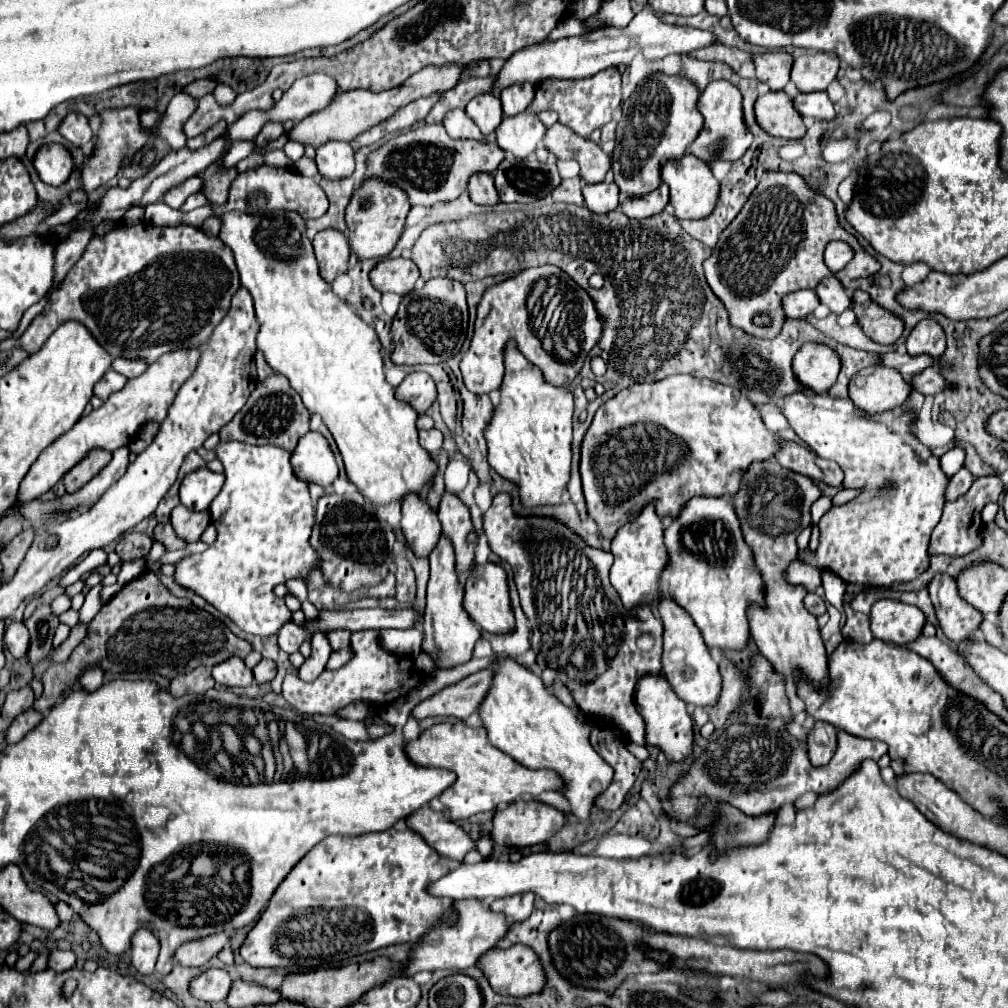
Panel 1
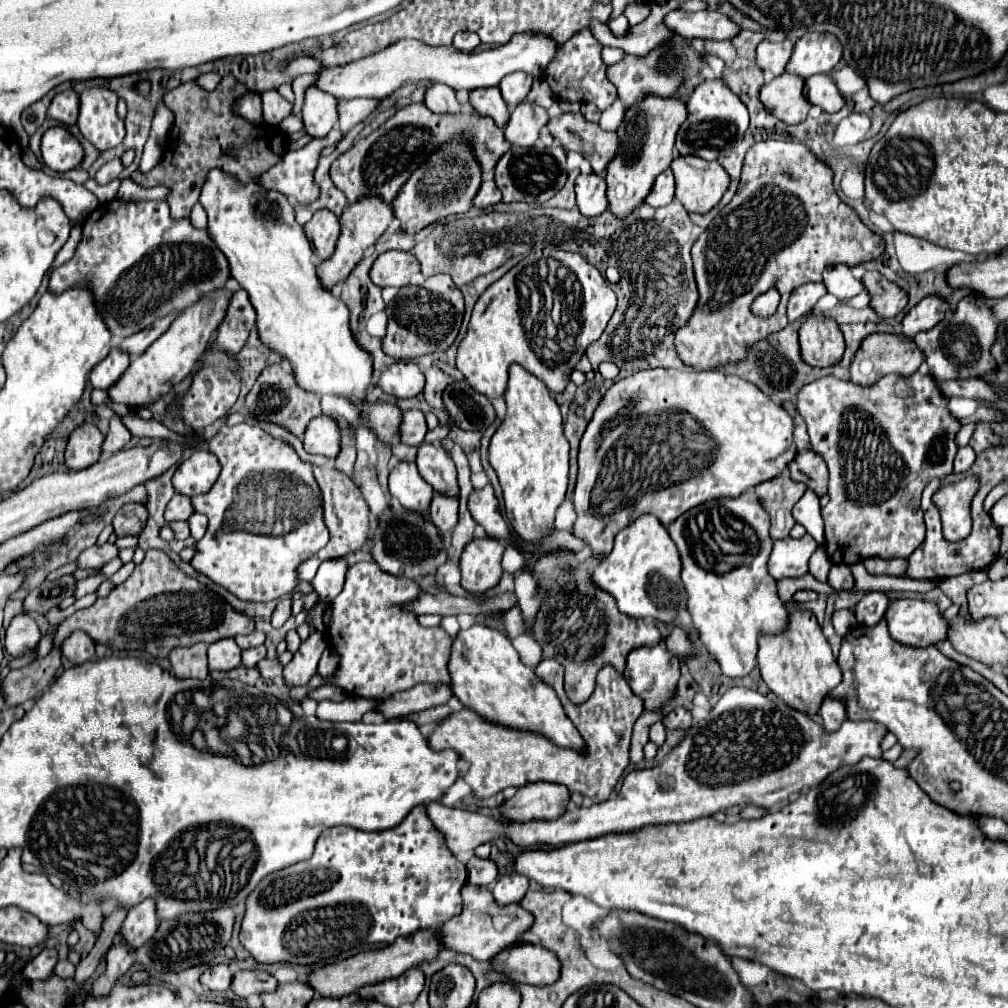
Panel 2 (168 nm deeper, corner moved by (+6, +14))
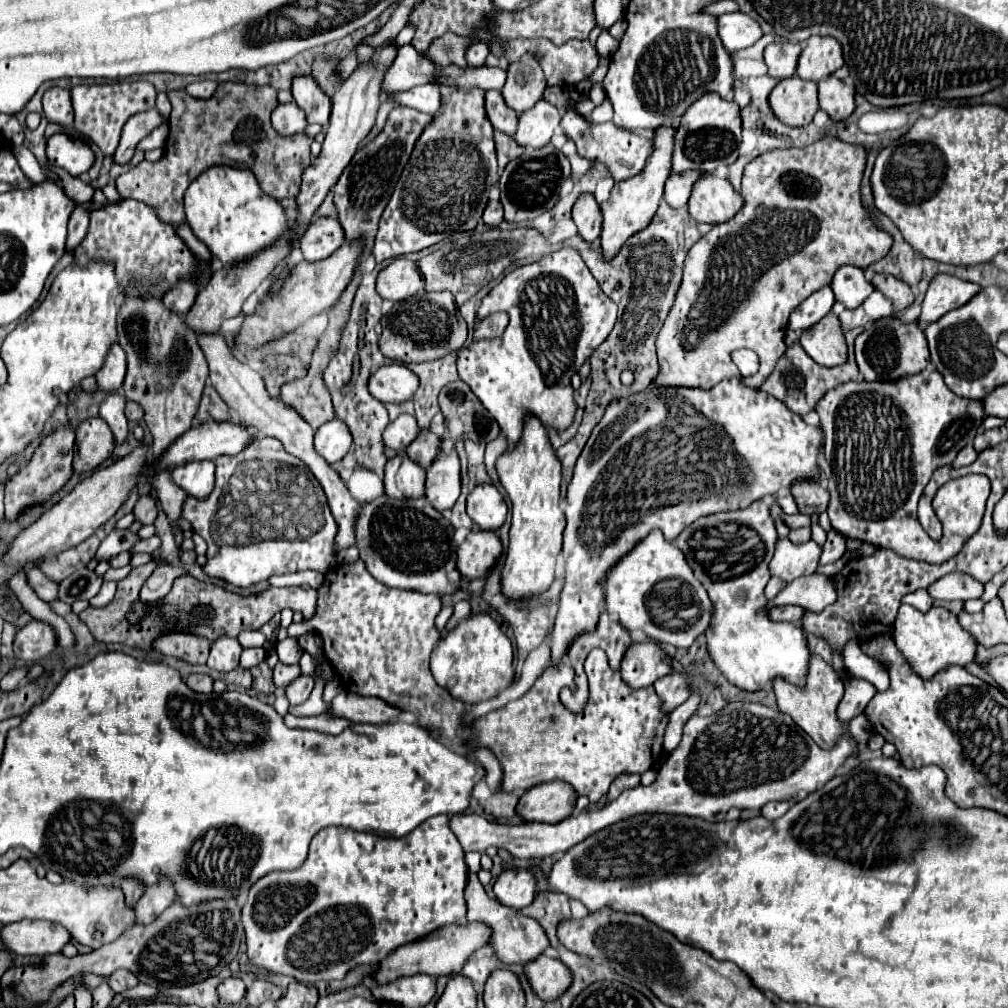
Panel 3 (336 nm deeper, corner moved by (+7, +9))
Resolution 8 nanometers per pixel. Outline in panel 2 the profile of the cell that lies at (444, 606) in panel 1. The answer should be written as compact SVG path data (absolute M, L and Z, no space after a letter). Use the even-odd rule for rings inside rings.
M434 492L434 498L430 502L430 516L438 530L446 534L446 530L454 528L458 522L458 498Z

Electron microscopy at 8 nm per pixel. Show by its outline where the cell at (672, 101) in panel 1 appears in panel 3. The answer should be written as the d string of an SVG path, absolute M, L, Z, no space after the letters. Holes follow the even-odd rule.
M657 127L653 133L653 155L649 155L643 171L637 177L619 181L613 185L611 195L605 203L601 203L603 213L603 231L601 231L601 247L603 255L611 259L617 255L621 245L637 231L649 225L653 213L659 207L659 201L663 197L663 183L669 177L671 171L671 157L673 157L673 127Z

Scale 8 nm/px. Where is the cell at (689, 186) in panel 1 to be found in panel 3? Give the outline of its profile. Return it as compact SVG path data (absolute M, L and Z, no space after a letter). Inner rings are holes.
M703 171L701 173L701 179L693 185L693 195L689 197L689 215L693 221L697 223L711 223L711 225L717 225L717 223L725 223L729 221L743 205L743 199L741 195L733 189L733 185L729 183L729 179L723 179L723 177L717 177L713 173L707 173Z

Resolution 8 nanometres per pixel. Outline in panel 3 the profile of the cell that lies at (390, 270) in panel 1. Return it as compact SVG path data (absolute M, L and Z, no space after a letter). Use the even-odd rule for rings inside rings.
M405 257L393 259L377 277L377 293L389 301L413 297L419 289L423 289L423 275L419 267Z

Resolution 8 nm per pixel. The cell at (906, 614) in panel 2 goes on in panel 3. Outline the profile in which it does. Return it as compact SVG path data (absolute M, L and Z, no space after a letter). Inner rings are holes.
M901 605L895 619L895 643L897 649L905 655L907 663L923 679L933 677L947 665L967 665L975 659L975 639L957 623L957 617L945 607L931 607L927 613L917 611L915 607Z

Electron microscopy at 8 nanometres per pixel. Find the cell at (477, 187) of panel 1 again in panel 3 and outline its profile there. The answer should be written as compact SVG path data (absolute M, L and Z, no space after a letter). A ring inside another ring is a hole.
M497 193L491 195L491 199L489 199L489 203L483 211L483 221L491 227L497 227L503 221L503 207L501 207L501 201L499 201Z

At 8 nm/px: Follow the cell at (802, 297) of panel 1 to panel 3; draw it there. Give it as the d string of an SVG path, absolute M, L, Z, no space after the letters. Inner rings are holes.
M823 287L821 291L809 295L789 317L789 329L791 331L803 331L813 327L819 319L823 319L829 309L833 307L835 297L831 287Z

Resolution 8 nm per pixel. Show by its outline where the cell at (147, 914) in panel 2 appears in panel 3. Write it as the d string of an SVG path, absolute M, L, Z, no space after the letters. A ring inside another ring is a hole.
M167 879L147 887L141 899L135 903L135 923L149 925L157 915L161 915L173 903L173 885Z

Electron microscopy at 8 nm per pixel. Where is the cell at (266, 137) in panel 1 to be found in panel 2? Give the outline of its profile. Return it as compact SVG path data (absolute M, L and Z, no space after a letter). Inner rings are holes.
M276 90L262 92L262 106L264 106L264 122L278 126L286 116L292 114L292 102L284 100Z

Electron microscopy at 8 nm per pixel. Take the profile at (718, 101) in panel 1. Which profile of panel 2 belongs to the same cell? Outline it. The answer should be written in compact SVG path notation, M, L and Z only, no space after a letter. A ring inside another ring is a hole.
M714 78L714 80L702 80L696 90L692 92L690 100L686 102L688 106L688 118L686 122L680 126L678 136L676 136L676 150L686 156L686 154L696 154L704 160L716 160L720 150L728 144L734 144L736 140L740 140L748 128L748 110L746 106L740 102L740 98L728 90L728 86ZM704 138L704 142L700 140ZM698 144L706 144L706 146L698 146Z

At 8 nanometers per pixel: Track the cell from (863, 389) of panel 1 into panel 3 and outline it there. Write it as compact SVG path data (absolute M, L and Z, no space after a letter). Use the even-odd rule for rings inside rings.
M895 317L877 319L855 339L855 359L859 373L865 381L895 381L907 375L921 373L929 365L929 349L921 327L913 323L901 323Z

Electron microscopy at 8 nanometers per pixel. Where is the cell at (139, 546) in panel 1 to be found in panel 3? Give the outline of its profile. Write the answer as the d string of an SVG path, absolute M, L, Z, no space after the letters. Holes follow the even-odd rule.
M145 495L145 497L139 497L139 501L135 503L133 507L133 515L135 515L135 521L141 523L141 525L151 525L157 517L157 505L155 505L155 499L151 495Z

